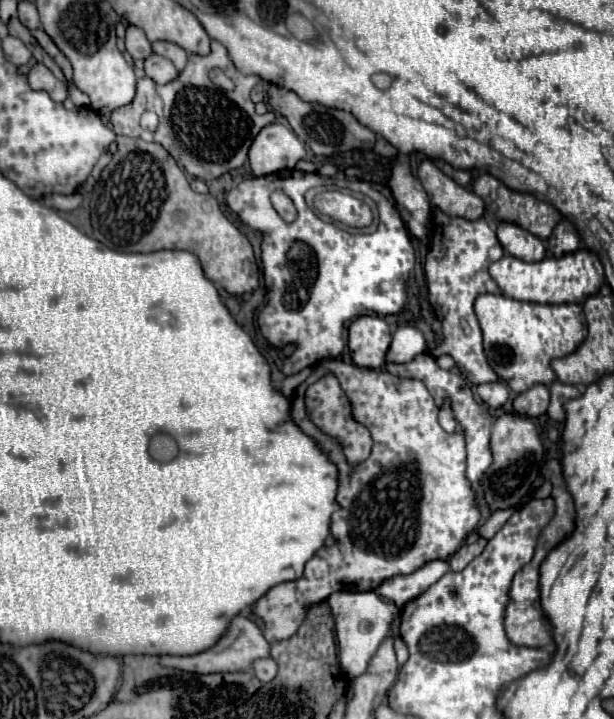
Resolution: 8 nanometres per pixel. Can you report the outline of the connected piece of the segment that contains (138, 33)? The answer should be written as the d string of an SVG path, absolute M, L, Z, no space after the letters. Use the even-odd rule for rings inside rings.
M127 26L127 34L125 34L125 48L127 52L137 60L147 58L147 54L151 54L151 42L147 40L145 32L137 26Z

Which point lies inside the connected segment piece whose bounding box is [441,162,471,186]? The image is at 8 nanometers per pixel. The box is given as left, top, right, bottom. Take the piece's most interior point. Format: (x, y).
(463, 177)

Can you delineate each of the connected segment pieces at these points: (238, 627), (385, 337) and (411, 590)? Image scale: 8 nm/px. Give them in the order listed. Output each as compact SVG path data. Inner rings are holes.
M245 616L233 618L227 634L211 648L193 656L161 656L159 664L167 668L177 668L191 674L213 674L213 672L245 672L253 666L257 658L269 656L269 642L265 640L261 628Z
M359 316L349 326L349 352L357 366L381 368L391 344L391 332L379 316Z
M435 560L423 568L419 568L415 574L409 576L395 576L383 582L375 594L385 596L393 600L399 608L403 608L409 600L417 598L421 592L425 592L431 584L435 584L445 572L449 572L449 566L445 560Z

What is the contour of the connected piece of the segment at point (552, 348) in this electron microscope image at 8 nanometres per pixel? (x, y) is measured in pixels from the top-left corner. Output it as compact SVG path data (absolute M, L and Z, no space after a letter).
M481 294L475 300L475 314L481 324L489 366L517 394L535 384L553 384L557 376L549 366L551 360L575 352L587 336L583 308L579 304L533 304L497 294Z

